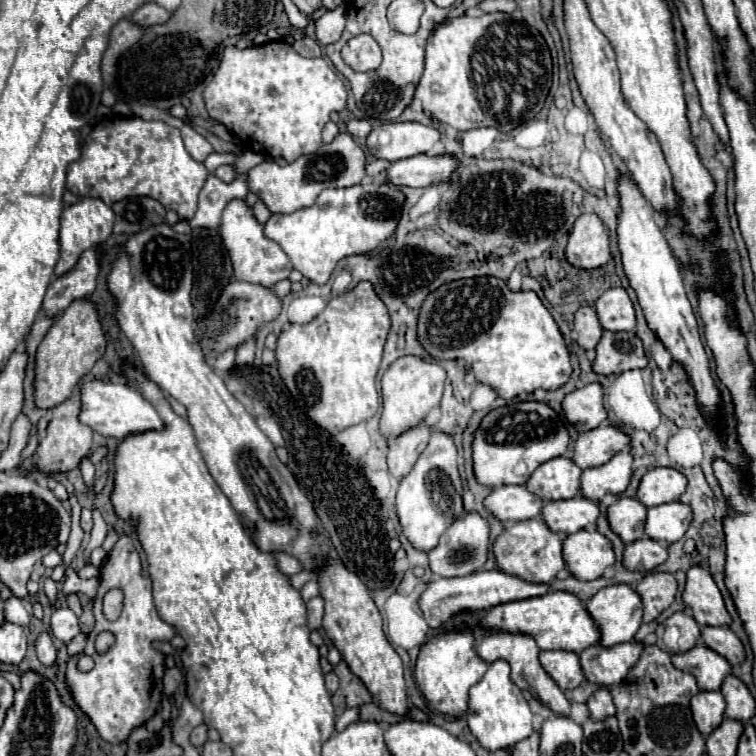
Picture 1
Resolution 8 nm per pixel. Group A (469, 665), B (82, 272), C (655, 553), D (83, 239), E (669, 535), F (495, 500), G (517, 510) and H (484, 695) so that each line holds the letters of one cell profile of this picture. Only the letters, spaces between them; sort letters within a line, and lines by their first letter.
A
B
C
D
E
F G
H

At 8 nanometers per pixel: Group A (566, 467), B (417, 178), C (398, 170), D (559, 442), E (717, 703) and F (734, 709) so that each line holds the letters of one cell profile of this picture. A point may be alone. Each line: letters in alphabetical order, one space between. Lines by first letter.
A
B C
D
E
F

